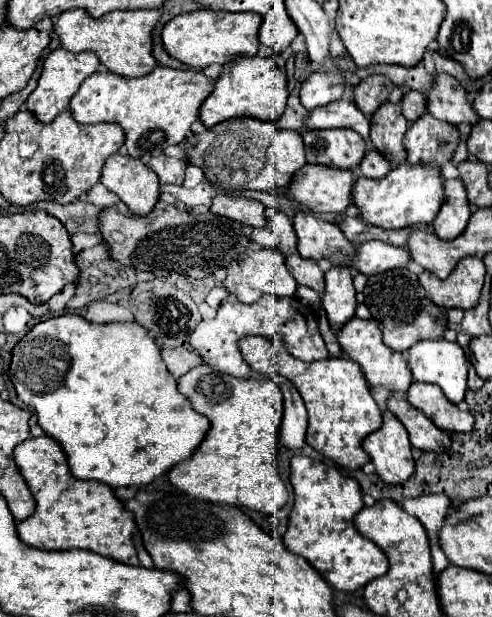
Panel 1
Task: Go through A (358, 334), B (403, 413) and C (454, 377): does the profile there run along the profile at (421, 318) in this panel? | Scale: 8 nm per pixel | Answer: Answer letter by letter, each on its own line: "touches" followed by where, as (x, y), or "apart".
A: touches (383, 340)
B: apart
C: touches (423, 340)

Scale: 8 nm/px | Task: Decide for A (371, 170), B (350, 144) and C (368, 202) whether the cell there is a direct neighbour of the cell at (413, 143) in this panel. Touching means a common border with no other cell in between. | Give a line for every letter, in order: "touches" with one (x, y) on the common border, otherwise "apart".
A: apart
B: apart
C: touches (424, 163)

